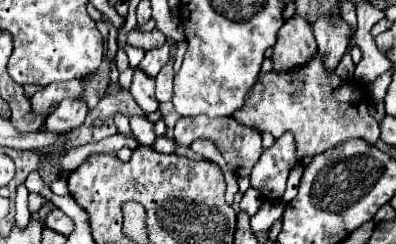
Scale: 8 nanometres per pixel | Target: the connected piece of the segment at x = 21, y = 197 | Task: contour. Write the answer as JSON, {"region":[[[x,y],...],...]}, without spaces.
{"region":[[[18,185],[16,191],[16,225],[18,227],[26,227],[30,219],[30,211],[28,211],[28,189],[26,185]]]}

